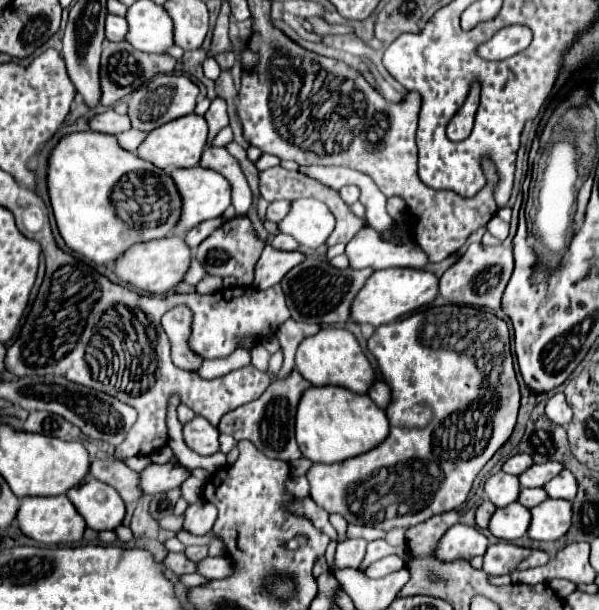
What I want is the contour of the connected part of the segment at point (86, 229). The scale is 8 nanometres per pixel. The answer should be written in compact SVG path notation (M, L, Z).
M94 130L68 134L56 144L48 168L48 192L66 246L98 266L112 266L134 244L168 236L182 216L182 198L172 176L124 150L116 136Z

